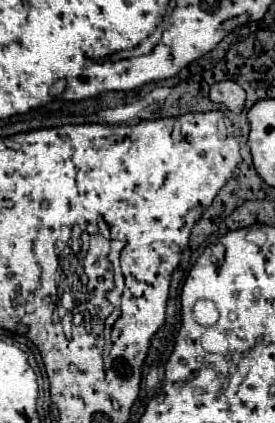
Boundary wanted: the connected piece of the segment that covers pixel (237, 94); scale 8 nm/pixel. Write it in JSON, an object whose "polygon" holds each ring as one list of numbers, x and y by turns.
{"polygon":[[224,80,224,82,216,82,210,88,210,100,224,104,230,112,240,112,246,102,246,92,236,82]]}

